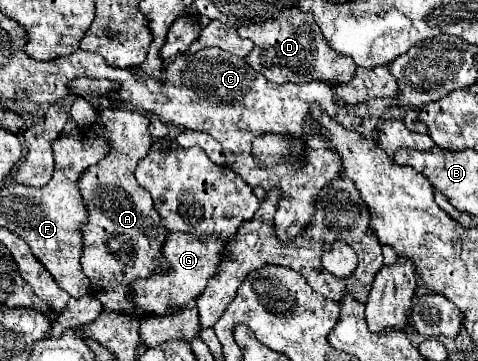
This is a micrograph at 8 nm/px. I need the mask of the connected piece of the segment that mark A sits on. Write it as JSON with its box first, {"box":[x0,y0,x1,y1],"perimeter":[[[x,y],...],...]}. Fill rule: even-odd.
{"box":[78,108,168,314],"perimeter":[[[106,108],[98,112],[98,124],[104,124],[104,136],[108,138],[108,152],[78,180],[78,190],[88,212],[88,220],[80,228],[82,270],[90,280],[92,294],[102,302],[104,310],[120,314],[136,314],[134,304],[126,296],[126,288],[132,280],[144,278],[156,270],[160,244],[164,244],[164,236],[168,236],[150,194],[140,188],[134,178],[136,164],[148,154],[152,144],[148,122],[150,120],[136,110]]]}

